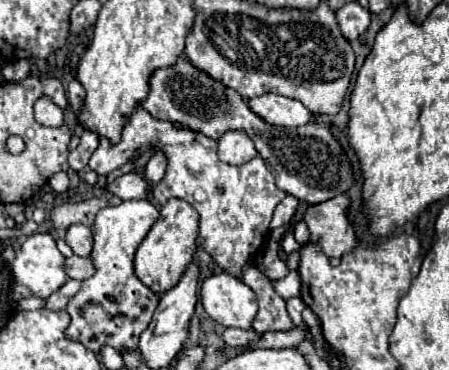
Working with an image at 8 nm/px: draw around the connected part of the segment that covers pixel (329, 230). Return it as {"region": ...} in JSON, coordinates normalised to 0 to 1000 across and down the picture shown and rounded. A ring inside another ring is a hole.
{"region":[[[762,524],[717,551],[690,551],[677,573],[677,600],[690,622],[686,659],[713,665],[731,697],[762,692],[793,670],[793,638],[771,589],[771,562],[775,535]]]}

